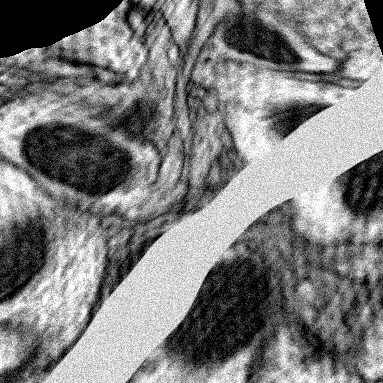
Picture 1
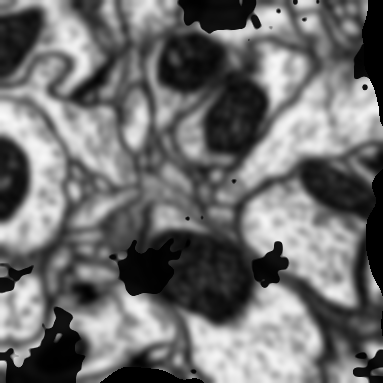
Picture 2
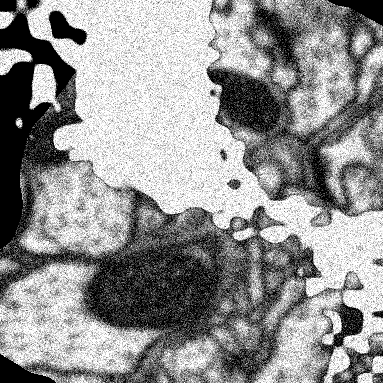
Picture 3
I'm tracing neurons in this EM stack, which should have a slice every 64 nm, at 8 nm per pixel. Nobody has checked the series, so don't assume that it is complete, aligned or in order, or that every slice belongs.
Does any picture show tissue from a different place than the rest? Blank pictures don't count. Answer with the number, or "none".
none

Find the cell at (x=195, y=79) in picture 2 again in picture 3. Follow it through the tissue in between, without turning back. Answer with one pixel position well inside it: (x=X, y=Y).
(x=232, y=72)

